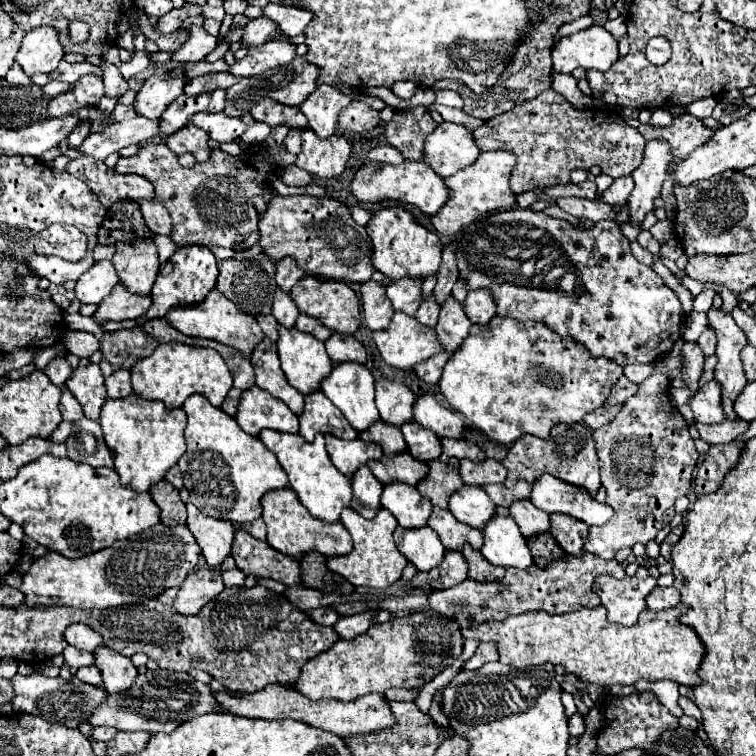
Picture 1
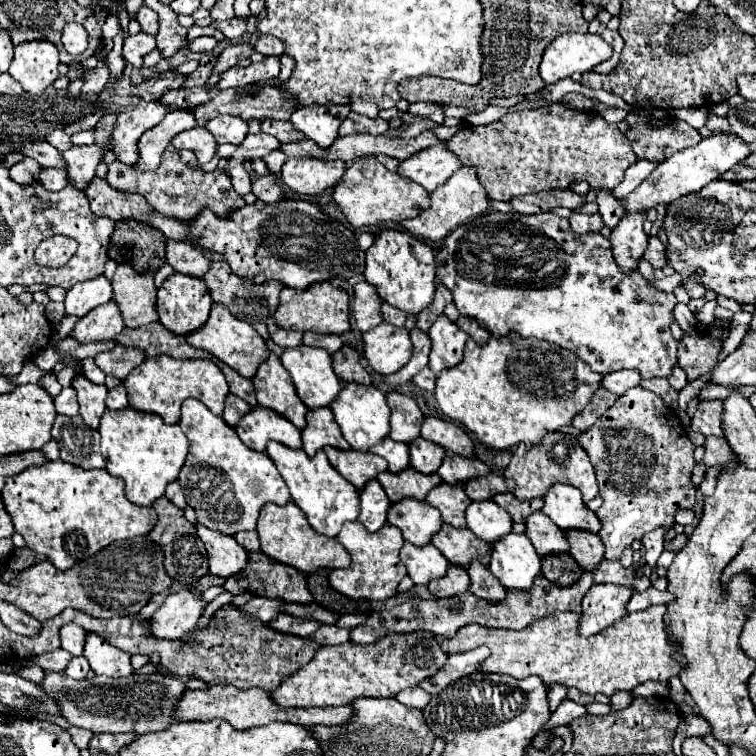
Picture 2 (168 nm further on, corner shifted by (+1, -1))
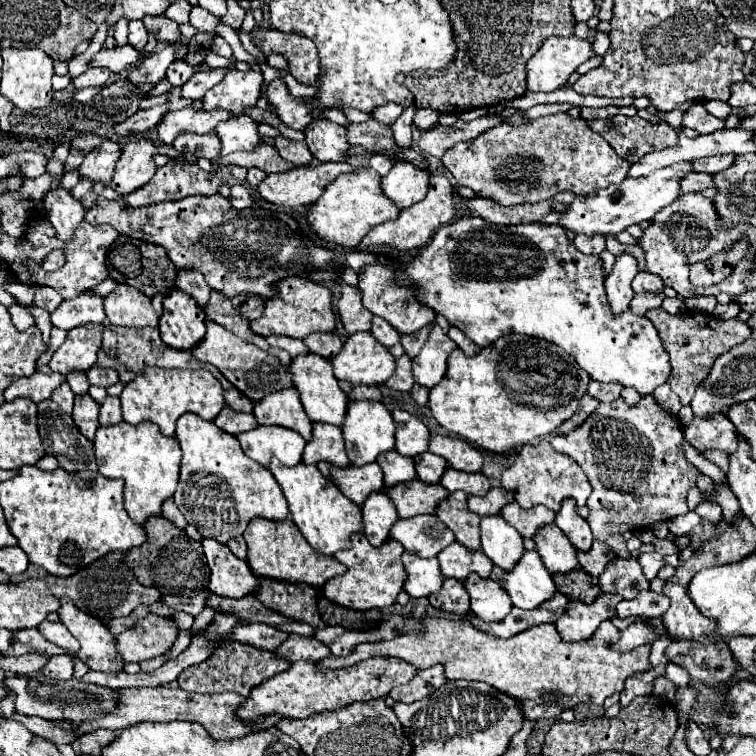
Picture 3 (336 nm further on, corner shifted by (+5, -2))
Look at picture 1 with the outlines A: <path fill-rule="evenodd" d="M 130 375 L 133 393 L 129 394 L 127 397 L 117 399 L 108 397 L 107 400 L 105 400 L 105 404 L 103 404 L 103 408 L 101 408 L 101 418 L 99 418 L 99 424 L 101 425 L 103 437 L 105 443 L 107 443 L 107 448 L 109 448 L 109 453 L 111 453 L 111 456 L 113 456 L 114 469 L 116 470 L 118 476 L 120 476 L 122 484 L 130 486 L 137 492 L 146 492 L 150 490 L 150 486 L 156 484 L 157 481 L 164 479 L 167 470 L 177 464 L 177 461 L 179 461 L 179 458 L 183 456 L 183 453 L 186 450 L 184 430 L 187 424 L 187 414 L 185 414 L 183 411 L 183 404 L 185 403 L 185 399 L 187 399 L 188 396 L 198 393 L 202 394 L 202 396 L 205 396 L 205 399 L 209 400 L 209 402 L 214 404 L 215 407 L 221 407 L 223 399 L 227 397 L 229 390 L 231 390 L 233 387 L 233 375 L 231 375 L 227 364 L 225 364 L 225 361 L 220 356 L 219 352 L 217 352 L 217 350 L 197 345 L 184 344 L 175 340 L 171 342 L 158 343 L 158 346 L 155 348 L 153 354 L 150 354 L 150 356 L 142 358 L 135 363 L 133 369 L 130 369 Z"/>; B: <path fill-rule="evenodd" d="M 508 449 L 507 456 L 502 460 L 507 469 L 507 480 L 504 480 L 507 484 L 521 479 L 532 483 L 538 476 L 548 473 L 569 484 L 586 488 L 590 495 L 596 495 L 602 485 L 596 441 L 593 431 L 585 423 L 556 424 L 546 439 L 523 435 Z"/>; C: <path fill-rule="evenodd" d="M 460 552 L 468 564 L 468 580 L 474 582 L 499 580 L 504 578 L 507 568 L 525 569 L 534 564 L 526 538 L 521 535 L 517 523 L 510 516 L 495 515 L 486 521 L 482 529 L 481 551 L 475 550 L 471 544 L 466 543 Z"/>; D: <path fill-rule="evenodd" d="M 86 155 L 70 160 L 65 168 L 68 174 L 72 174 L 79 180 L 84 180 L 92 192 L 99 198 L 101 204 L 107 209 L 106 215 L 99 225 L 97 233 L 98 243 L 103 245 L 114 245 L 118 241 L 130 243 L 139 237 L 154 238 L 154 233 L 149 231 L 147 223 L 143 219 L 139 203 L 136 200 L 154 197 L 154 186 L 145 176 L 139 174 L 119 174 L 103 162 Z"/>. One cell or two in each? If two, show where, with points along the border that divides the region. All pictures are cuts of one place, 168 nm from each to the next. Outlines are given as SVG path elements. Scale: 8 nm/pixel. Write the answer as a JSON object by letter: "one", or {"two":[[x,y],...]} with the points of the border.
{"A":{"two":[[133,393],[137,393],[147,399],[159,400],[167,408],[182,407]]},"B":"one","C":{"two":[[480,551],[491,563],[506,568]]},"D":{"two":[[135,201],[129,198],[119,199],[108,209]]}}

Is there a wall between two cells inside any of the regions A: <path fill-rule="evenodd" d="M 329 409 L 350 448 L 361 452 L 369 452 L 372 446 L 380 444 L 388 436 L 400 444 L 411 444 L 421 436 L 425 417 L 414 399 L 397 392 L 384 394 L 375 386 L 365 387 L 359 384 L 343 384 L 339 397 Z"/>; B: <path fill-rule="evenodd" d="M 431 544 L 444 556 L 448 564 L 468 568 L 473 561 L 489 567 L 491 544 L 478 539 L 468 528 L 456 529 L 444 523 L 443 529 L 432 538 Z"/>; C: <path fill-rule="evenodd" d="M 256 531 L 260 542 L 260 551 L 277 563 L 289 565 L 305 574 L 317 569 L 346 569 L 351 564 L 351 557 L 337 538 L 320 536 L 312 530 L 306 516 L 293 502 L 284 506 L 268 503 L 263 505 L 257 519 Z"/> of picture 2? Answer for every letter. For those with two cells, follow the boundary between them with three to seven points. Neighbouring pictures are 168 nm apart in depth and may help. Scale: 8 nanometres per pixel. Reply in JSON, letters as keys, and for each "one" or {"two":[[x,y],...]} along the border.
{"A":{"two":[[386,394],[385,399],[390,410],[389,435]]},"B":"one","C":"one"}

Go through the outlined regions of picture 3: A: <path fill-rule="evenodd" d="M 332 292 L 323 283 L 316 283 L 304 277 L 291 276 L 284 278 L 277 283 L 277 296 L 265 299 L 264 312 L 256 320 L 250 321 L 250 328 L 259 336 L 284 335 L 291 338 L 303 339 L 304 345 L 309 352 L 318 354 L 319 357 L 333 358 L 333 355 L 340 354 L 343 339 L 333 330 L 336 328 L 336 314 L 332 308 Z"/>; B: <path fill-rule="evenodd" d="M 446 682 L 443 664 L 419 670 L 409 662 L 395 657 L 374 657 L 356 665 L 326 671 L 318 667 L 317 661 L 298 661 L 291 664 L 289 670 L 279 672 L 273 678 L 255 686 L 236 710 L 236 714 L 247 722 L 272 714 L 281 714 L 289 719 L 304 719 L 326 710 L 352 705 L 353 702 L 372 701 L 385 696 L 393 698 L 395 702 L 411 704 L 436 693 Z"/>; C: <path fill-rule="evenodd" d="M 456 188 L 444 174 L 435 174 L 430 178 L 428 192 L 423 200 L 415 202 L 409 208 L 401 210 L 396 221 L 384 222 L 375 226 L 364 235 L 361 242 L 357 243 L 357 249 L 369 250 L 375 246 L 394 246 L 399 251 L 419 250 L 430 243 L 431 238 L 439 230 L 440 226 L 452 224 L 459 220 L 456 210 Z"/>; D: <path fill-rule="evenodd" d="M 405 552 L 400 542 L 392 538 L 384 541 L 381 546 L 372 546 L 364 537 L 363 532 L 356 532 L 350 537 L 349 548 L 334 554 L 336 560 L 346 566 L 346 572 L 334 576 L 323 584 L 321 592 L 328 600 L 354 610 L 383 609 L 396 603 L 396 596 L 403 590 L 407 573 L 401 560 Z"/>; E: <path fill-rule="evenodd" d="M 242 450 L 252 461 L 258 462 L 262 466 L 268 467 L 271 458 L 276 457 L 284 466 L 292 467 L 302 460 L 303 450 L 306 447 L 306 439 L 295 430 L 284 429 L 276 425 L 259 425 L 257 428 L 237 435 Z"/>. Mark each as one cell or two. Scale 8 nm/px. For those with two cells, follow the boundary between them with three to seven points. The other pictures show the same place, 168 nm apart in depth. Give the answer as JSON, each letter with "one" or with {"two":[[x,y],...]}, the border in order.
{"A":{"two":[[332,331],[309,333],[302,338]]},"B":{"two":[[419,671],[405,684],[397,685],[389,695]]},"C":"one","D":"one","E":"one"}

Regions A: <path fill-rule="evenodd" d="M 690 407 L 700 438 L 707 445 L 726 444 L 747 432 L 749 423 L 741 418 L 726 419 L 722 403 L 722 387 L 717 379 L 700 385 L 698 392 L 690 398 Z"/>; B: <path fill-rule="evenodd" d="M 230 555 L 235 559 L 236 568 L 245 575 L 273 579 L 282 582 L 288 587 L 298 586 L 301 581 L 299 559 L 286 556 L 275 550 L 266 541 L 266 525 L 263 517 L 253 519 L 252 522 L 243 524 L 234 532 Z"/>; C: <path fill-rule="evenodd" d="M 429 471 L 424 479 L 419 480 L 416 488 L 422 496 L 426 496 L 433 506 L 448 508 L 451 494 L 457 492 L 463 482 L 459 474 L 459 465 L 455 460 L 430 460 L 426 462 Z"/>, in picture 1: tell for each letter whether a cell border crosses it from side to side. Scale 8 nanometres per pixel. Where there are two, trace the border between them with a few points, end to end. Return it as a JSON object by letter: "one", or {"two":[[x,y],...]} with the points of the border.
{"A":{"two":[[726,419],[712,424],[695,421]]},"B":{"two":[[241,527],[255,538],[265,541]]},"C":"one"}

